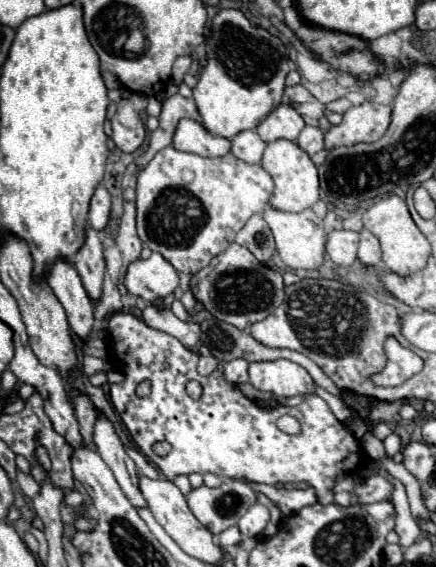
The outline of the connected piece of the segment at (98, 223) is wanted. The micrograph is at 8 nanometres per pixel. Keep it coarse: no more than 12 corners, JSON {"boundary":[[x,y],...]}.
{"boundary":[[97,187],[89,225],[95,231],[105,229],[111,211],[111,195]]}

